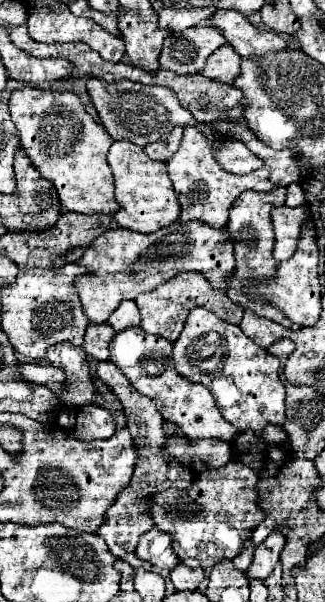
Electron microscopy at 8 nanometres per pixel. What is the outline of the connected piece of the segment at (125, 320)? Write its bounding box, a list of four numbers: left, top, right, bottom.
[107,301,141,331]

